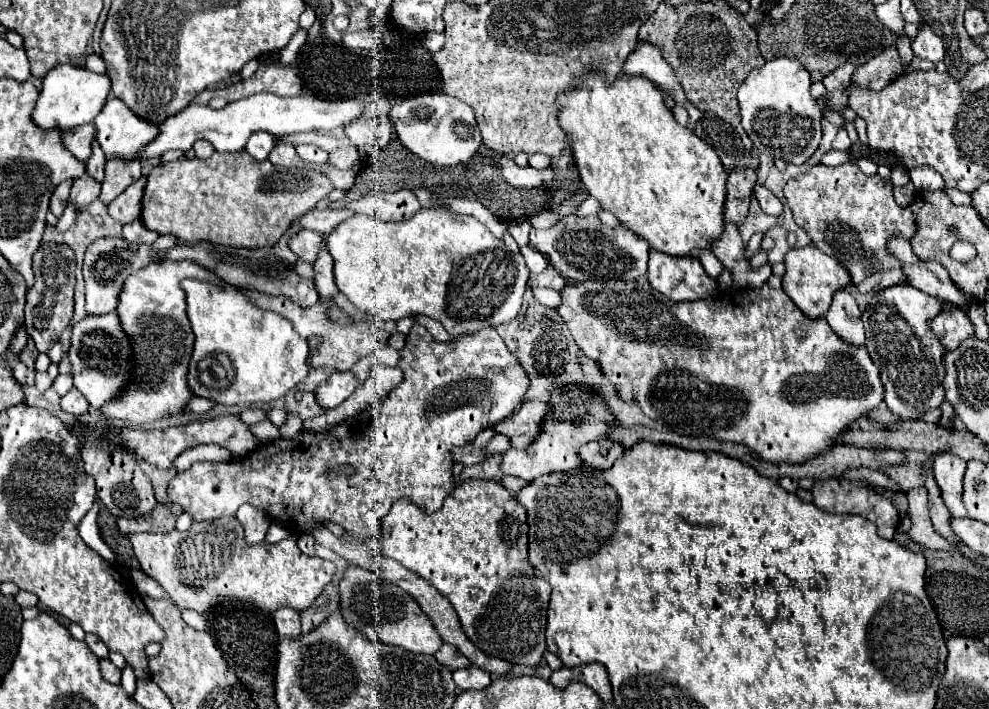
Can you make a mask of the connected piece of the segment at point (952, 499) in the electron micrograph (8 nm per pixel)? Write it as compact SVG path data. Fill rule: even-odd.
M936 453L934 455L934 479L942 491L944 503L950 509L952 517L966 517L962 503L962 477L966 471L966 461L958 455Z

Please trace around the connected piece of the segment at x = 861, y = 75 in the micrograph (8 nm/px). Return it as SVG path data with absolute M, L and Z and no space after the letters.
M886 47L880 55L872 57L868 63L864 63L856 75L852 77L854 83L880 91L884 89L888 83L892 83L898 75L904 73L904 61L898 53L896 47Z

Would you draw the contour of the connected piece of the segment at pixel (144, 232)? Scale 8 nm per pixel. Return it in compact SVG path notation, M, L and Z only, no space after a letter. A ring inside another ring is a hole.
M128 223L124 225L122 237L130 243L154 243L158 239L158 235L154 235L154 231L142 227L142 223Z

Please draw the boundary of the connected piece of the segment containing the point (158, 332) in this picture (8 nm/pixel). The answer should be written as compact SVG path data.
M190 261L152 263L126 279L118 295L116 315L132 345L134 379L110 403L100 407L106 419L122 419L130 425L134 421L160 421L190 413L188 403L194 395L186 387L186 367L194 351L194 333L188 327L186 301L178 285L186 277L224 283L214 273Z

